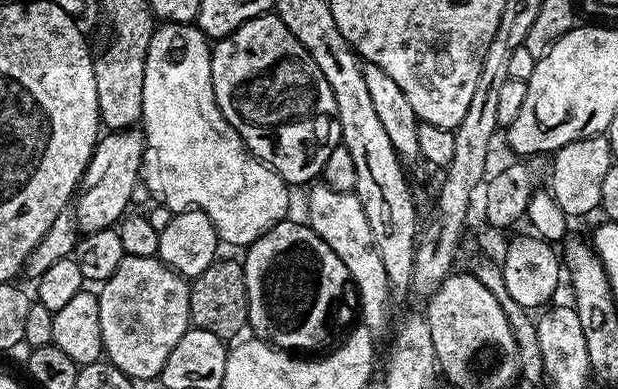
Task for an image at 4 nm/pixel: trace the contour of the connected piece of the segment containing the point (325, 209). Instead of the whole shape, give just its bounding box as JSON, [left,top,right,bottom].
[306,183,389,330]

